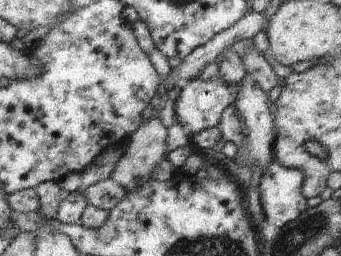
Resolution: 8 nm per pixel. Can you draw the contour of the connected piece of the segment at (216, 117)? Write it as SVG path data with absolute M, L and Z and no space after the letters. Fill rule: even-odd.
M222 75L204 80L191 80L180 89L175 102L175 120L191 135L218 127L224 110L237 101L241 84L230 86Z

